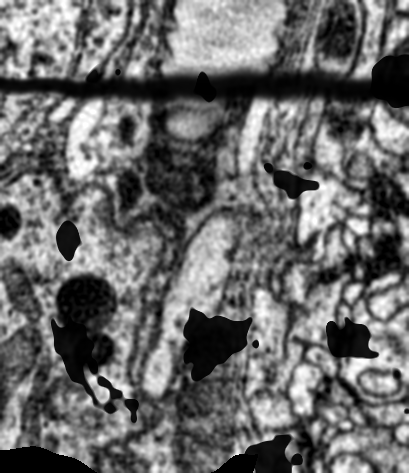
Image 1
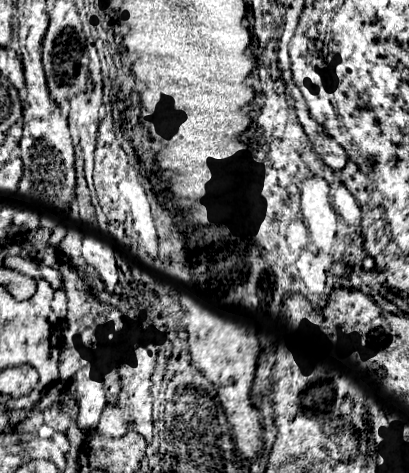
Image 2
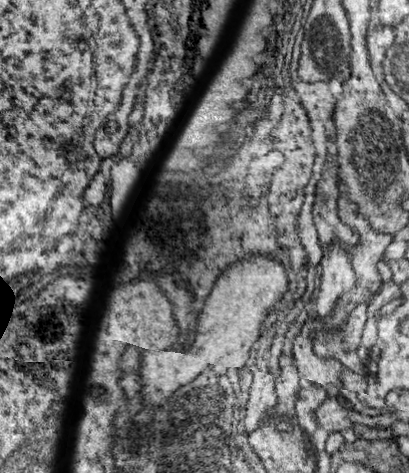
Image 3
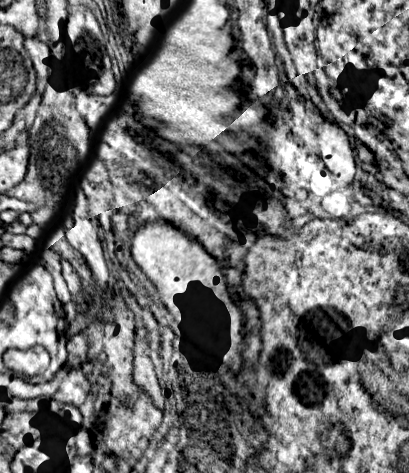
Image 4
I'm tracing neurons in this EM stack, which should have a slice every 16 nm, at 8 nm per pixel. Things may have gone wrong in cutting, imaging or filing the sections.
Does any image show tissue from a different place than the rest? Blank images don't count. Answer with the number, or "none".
none

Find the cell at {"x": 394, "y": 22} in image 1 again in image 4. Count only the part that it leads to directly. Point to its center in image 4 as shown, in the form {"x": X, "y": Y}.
{"x": 40, "y": 52}

